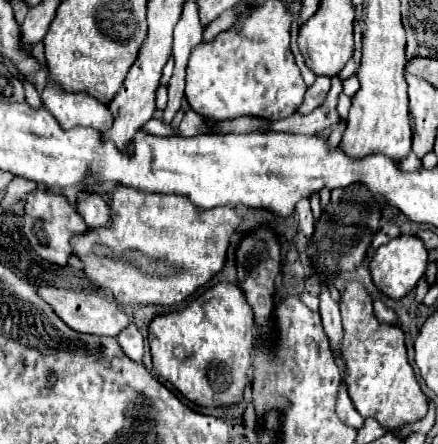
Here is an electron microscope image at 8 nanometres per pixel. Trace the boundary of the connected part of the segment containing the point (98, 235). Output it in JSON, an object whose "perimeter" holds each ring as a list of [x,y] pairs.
{"perimeter":[[[114,187],[110,195],[112,227],[88,229],[70,239],[72,253],[82,261],[86,277],[100,289],[108,289],[120,305],[174,305],[192,295],[216,275],[226,259],[230,233],[238,229],[240,217],[230,207],[202,209],[187,197],[176,194],[132,193],[128,187]]]}

